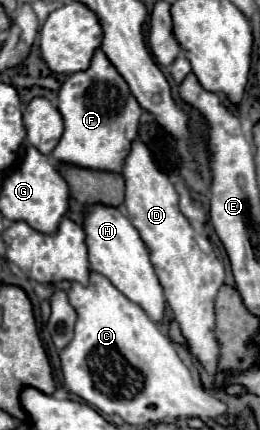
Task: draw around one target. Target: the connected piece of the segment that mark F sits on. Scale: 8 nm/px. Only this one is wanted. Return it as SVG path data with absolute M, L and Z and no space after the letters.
M101 49L95 51L87 71L73 73L65 79L59 89L57 107L65 129L53 151L55 161L101 171L121 171L123 159L137 137L141 113L127 81L117 73L115 67L111 69L111 61Z

